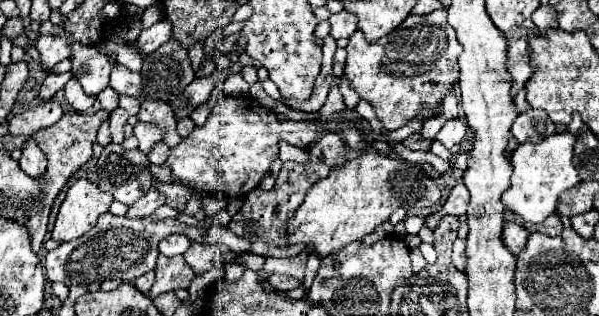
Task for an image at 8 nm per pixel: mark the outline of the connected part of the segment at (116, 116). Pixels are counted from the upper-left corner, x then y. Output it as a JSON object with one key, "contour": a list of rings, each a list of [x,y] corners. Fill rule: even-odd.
{"contour":[[[118,107],[118,109],[114,109],[110,113],[110,137],[112,137],[112,143],[122,143],[122,139],[124,139],[122,127],[124,127],[126,119],[128,119],[128,113],[122,107]]]}

